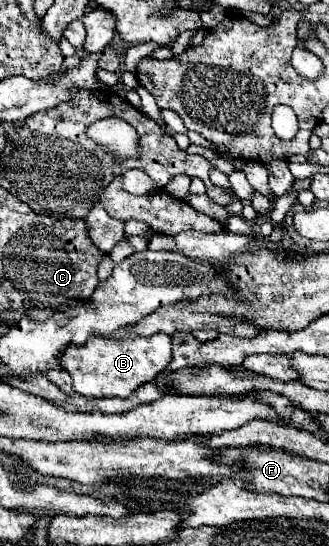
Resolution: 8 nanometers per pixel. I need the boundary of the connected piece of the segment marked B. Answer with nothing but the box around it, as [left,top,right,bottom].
[57,332,171,398]

